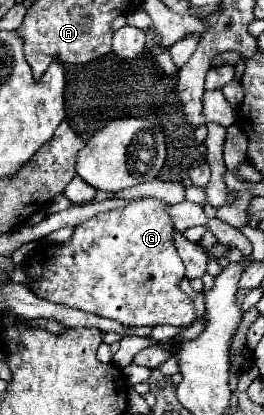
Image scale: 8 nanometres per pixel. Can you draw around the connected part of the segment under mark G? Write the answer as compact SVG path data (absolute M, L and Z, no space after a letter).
M152 196L128 202L120 210L102 212L80 226L76 226L72 238L60 246L46 246L26 258L20 266L26 268L28 288L50 302L60 302L84 312L92 312L126 326L188 326L194 322L194 304L180 290L184 278L184 264L174 246L174 222L168 212L170 204Z

